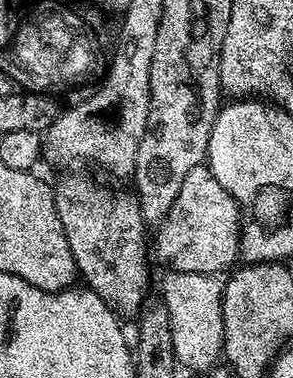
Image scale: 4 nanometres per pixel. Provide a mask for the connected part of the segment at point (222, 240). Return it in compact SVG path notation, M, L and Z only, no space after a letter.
M207 164L194 167L182 182L182 191L178 191L178 199L174 199L168 217L155 230L155 260L157 257L162 264L169 265L171 272L223 274L223 269L231 270L240 257L241 224L240 207L230 191L214 179Z

